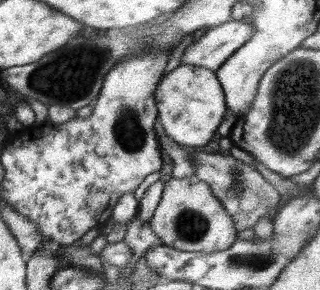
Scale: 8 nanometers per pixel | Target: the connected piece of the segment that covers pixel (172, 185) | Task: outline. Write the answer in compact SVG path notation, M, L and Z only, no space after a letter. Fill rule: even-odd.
M195 175L182 179L172 178L166 182L160 203L154 209L149 224L163 249L171 246L184 252L210 253L226 250L238 240L230 214L212 194L209 185Z

